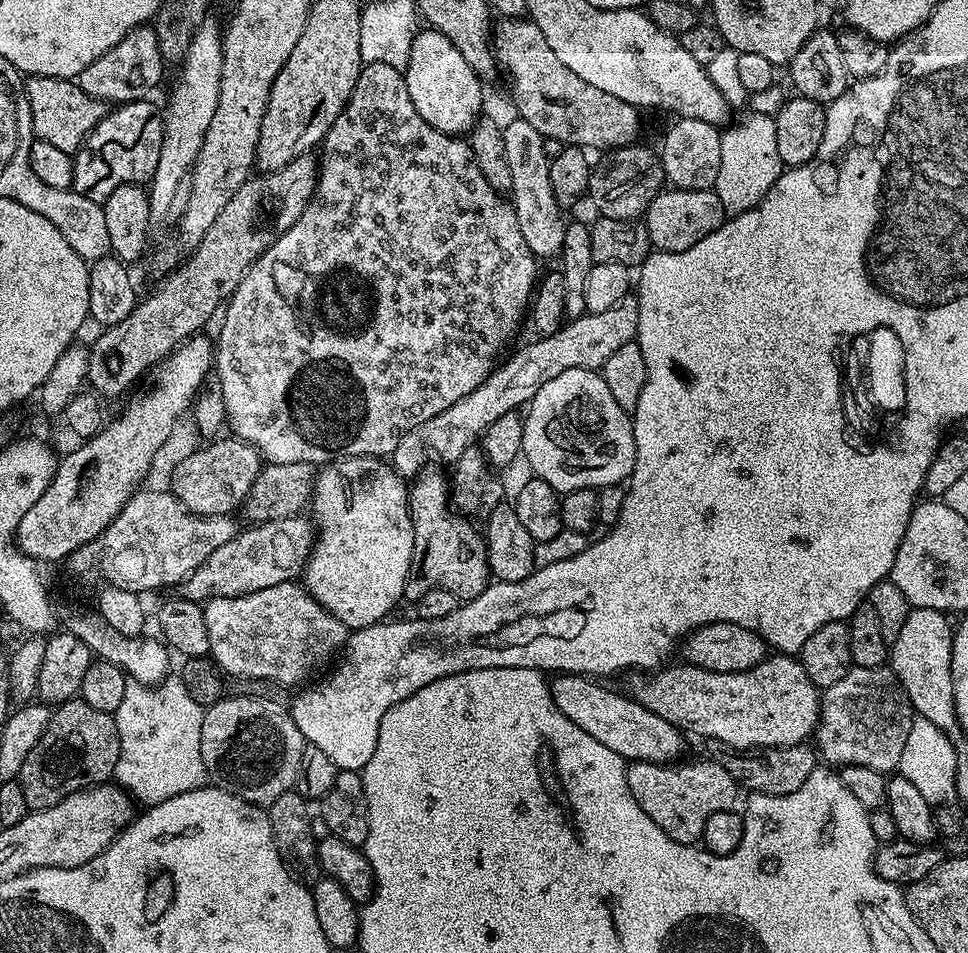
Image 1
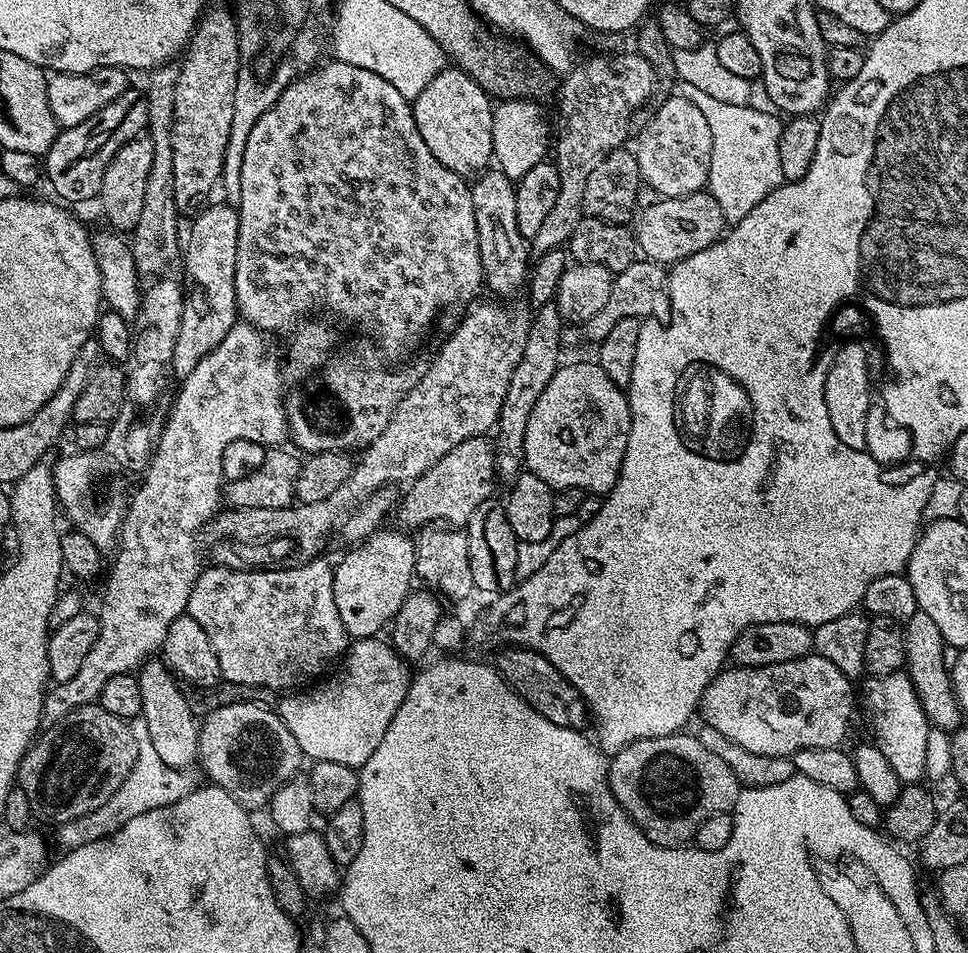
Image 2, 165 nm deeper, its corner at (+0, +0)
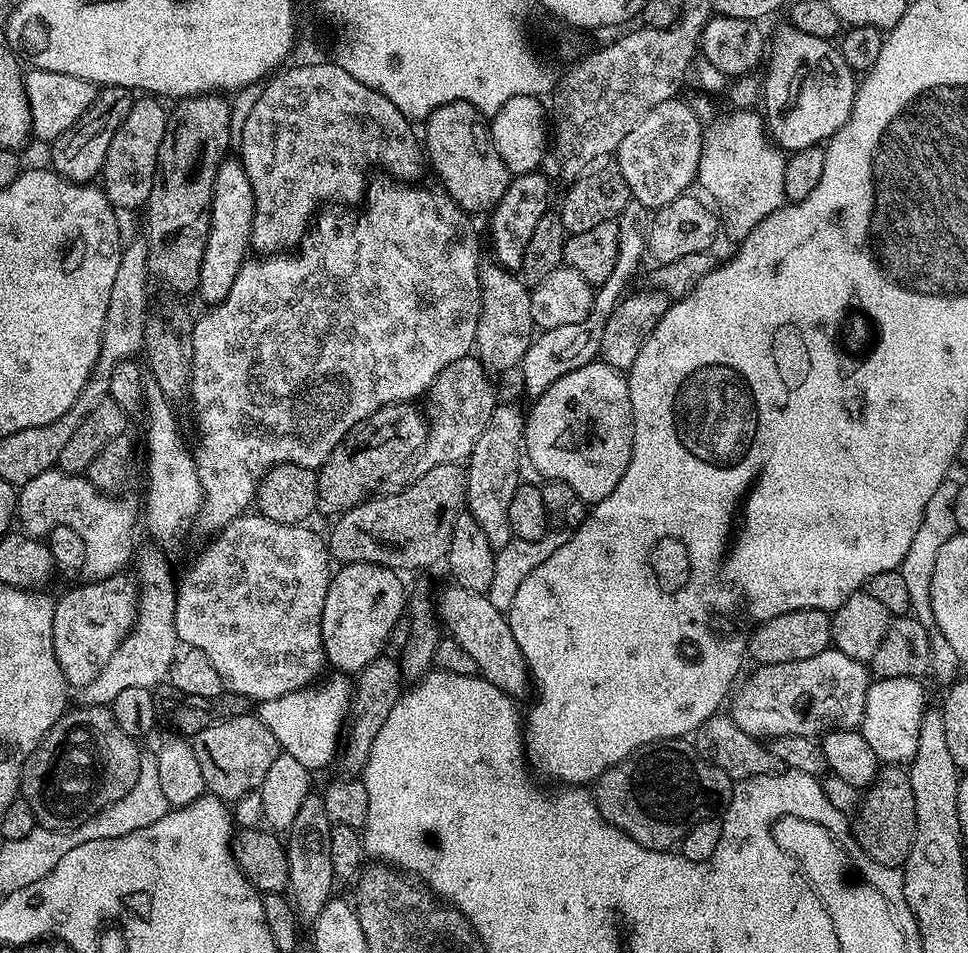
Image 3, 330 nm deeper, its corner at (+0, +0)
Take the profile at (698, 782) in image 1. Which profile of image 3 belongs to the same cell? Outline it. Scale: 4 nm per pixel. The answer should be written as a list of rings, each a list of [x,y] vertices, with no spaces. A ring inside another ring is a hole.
[[[673,738],[654,744],[644,744],[624,760],[607,768],[594,784],[596,805],[606,823],[622,830],[630,838],[634,838],[634,842],[650,850],[666,852],[675,849],[684,839],[685,834],[698,822],[723,814],[732,801],[734,782],[715,762],[709,762],[707,759],[704,761],[687,744],[688,742],[684,738]]]

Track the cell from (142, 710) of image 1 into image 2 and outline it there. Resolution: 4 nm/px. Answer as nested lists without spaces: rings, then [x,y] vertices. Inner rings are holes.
[[[143,718],[131,721],[131,725],[134,742],[138,742],[138,762],[134,762],[134,770],[130,770],[126,782],[122,782],[122,786],[118,786],[114,794],[110,794],[108,801],[98,806],[98,810],[90,810],[90,814],[82,814],[82,818],[74,818],[55,829],[61,849],[71,850],[78,846],[87,846],[89,842],[98,842],[102,838],[112,836],[118,830],[122,830],[126,822],[138,818],[138,814],[146,814],[150,810],[170,806],[186,798],[186,794],[190,794],[198,787],[198,780],[192,770],[171,768],[166,766],[166,762],[162,762],[158,750],[154,750],[154,742],[150,742],[150,730]]]

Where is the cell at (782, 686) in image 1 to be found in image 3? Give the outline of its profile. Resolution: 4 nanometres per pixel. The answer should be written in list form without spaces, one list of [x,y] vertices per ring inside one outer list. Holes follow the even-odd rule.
[[[830,646],[822,654],[814,654],[814,658],[802,658],[802,662],[765,664],[755,670],[744,685],[735,689],[730,700],[732,721],[746,734],[757,738],[790,734],[816,738],[838,728],[861,727],[870,685],[865,661],[846,658],[846,654]]]

